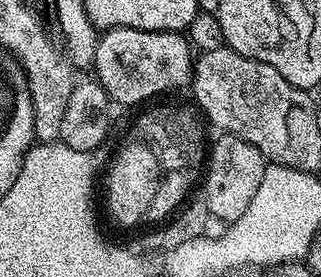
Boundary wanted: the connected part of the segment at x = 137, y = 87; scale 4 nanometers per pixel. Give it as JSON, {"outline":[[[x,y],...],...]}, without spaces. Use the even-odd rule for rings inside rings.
{"outline":[[[115,27],[103,32],[97,38],[96,52],[92,67],[96,75],[95,82],[104,88],[109,100],[116,103],[142,103],[147,104],[147,99],[160,95],[163,91],[172,91],[175,87],[187,88],[192,81],[194,70],[194,51],[187,38],[175,31],[143,31],[129,27]]]}

